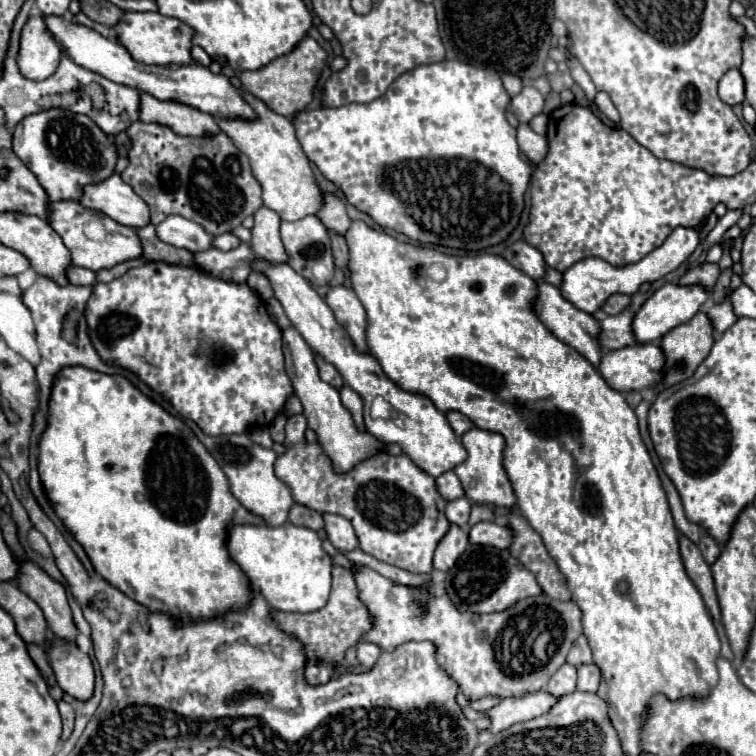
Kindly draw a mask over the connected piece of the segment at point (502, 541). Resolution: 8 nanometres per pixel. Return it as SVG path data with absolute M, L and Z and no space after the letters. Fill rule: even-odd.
M482 521L482 523L476 523L470 527L468 539L470 539L470 543L476 543L476 545L490 545L496 549L508 549L512 543L512 531L504 523L500 525L494 521L488 521L488 523Z

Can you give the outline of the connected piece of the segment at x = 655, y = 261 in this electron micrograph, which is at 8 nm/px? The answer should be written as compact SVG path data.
M706 219L702 221L700 227L676 227L668 239L664 241L662 247L654 249L650 255L646 255L642 261L626 265L626 267L612 267L610 263L602 261L602 259L582 259L580 263L574 263L568 271L562 273L562 285L560 291L564 295L564 299L568 299L574 307L586 311L586 313L594 313L596 309L600 309L600 305L614 293L624 293L624 295L634 295L638 291L638 287L646 281L658 281L660 277L668 275L670 271L678 269L690 255L692 251L698 247L700 243L700 231L706 225Z

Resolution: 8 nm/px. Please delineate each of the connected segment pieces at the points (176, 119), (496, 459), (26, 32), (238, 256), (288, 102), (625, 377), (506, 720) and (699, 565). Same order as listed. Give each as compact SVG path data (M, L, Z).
M140 91L140 121L162 123L176 131L176 135L204 137L220 133L220 127L212 115L176 101L160 101L144 91Z
M472 427L468 431L468 435L460 437L460 443L468 451L468 457L466 457L464 463L460 463L460 465L454 467L454 473L462 481L466 497L472 503L478 503L478 505L490 505L490 507L504 505L504 507L514 509L516 507L516 497L514 497L512 485L510 485L510 481L506 477L506 471L502 467L504 437L500 433L492 433L492 431L484 431L484 429Z
M40 15L26 21L20 35L20 49L16 57L18 69L26 79L48 79L60 63L60 45L48 33Z
M242 243L238 249L232 249L232 251L218 251L212 247L208 251L192 253L192 257L194 257L194 263L206 273L226 281L244 283L252 271L250 261L254 257L254 251L250 249L250 245Z
M304 37L288 55L276 57L262 69L242 71L238 77L244 89L262 99L272 111L284 117L292 117L296 111L302 111L312 101L312 91L324 63L326 63L326 51L312 37Z
M636 343L602 355L598 371L616 391L640 391L662 381L664 353L656 343Z
M536 691L536 693L528 693L524 697L500 699L500 703L490 707L488 711L484 711L484 715L490 723L488 725L490 733L498 733L498 731L504 731L516 723L522 723L522 721L542 715L554 703L556 703L556 697L552 697L546 691Z
M680 533L678 541L680 541L680 555L682 555L682 561L684 561L684 569L690 577L690 581L700 591L700 595L702 595L708 611L712 613L712 617L720 619L720 607L718 607L716 591L714 591L714 579L712 579L710 565L702 559L698 547L688 537L684 537Z

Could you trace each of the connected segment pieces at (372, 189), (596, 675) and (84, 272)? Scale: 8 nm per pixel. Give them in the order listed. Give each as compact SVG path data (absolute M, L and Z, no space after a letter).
M440 61L406 71L372 103L304 111L294 119L294 127L308 159L382 229L396 229L416 243L482 251L502 243L518 225L524 191L536 169L520 155L516 129L506 121L508 103L510 95L498 71L462 61Z
M594 663L580 665L578 667L578 685L576 685L576 689L596 693L598 685L600 685L600 669Z
M68 265L66 269L66 277L72 285L94 285L96 283L96 273L84 267L76 267L76 265Z

